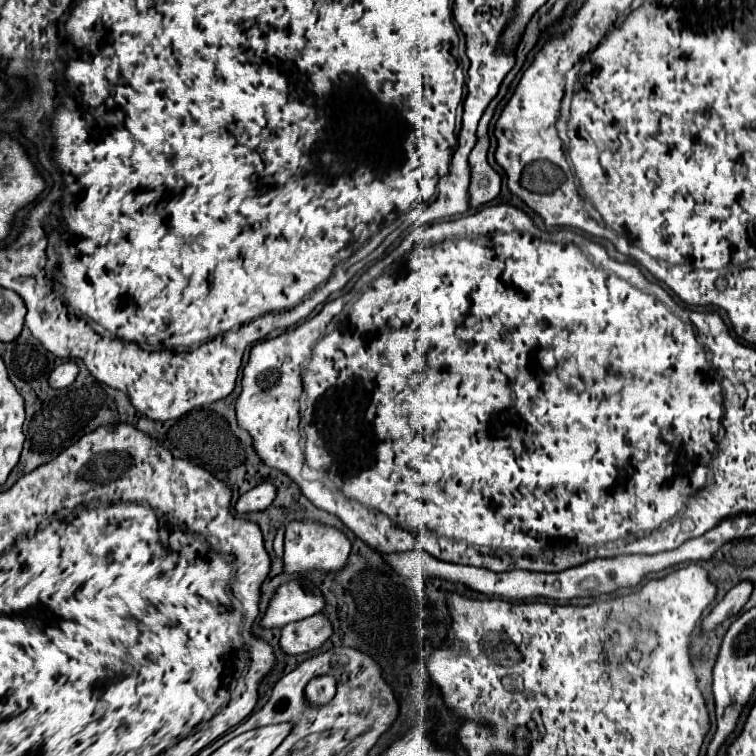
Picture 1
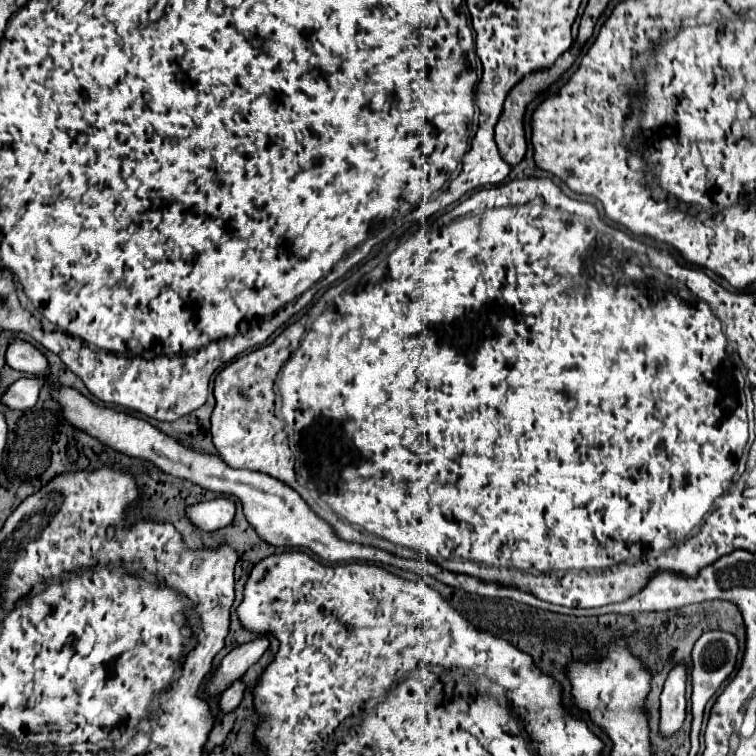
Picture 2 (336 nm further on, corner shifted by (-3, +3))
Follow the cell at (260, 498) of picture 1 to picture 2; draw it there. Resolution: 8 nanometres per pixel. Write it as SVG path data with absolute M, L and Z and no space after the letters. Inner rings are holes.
M220 497L214 501L190 505L186 509L186 519L200 531L218 531L232 523L234 511L236 511L234 503L226 497Z

